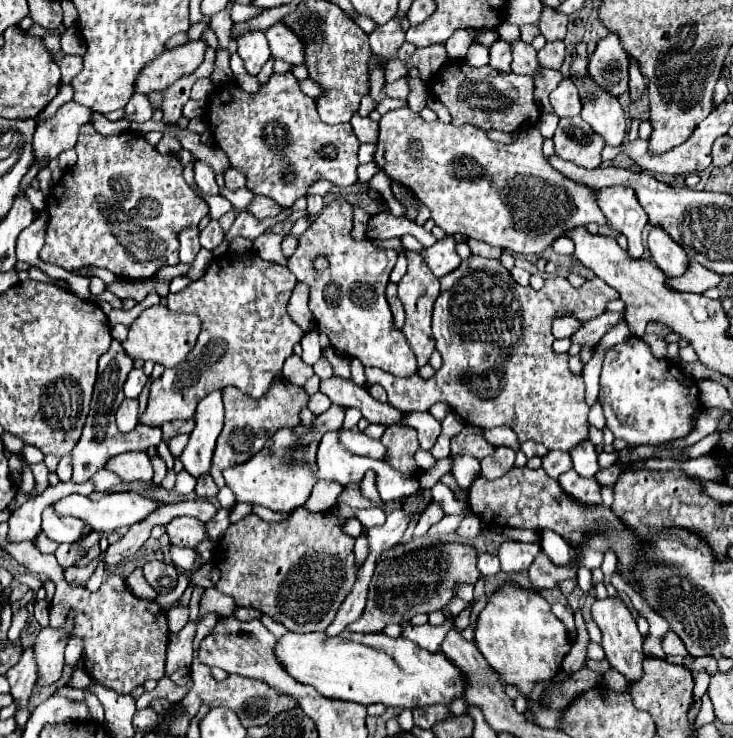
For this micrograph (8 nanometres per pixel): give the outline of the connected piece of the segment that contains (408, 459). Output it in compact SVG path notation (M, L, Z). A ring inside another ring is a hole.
M387 427L381 437L381 443L389 451L383 463L397 469L403 477L419 475L419 465L415 463L419 443L417 443L417 431L413 431L413 427Z

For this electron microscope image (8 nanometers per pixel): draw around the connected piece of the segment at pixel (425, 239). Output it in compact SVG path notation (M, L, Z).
M377 213L369 219L369 225L367 225L367 235L371 239L391 239L391 237L401 237L405 233L413 235L425 247L435 243L435 237L423 227L419 227L415 221L409 221L405 217L399 219L399 217L393 217L391 213Z

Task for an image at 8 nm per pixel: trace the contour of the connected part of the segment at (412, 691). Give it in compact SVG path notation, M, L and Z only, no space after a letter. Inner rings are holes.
M343 631L335 637L329 637L325 633L287 633L283 639L277 641L277 659L283 663L283 667L301 683L315 687L321 695L331 699L343 699L343 701L355 701L361 705L371 703L383 703L387 707L399 707L399 709L415 709L423 705L449 705L457 697L465 695L465 675L461 675L461 669L455 667L451 659L445 659L441 651L423 651L417 647L417 643L397 637L391 639L385 633L349 633Z

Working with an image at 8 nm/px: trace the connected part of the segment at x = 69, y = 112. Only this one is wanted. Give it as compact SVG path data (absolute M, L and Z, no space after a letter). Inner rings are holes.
M65 103L57 115L41 125L37 125L37 131L33 135L33 155L35 163L51 161L61 151L73 149L77 143L79 127L91 119L91 111L87 107L81 107L79 103Z

